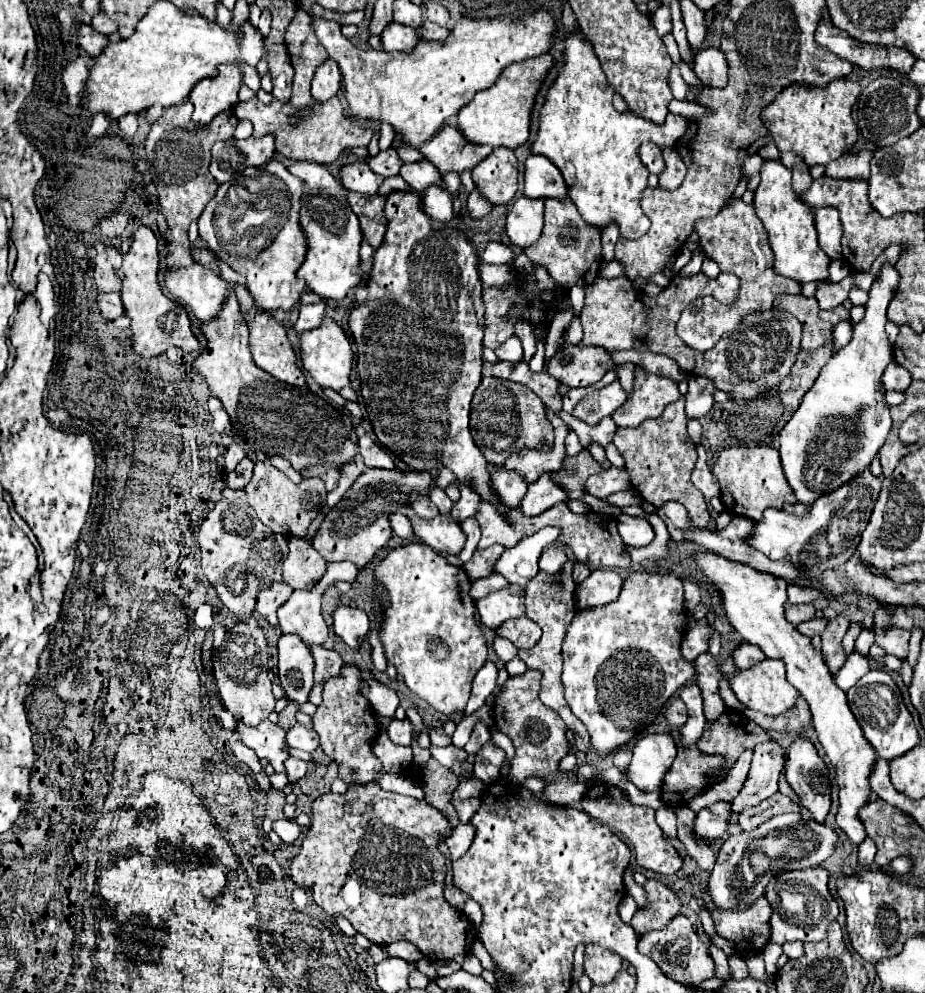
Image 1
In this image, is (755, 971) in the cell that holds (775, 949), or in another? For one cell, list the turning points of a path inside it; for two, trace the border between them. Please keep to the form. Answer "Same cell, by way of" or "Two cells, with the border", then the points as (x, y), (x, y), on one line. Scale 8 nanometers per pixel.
Two cells, with the border (762, 953), (767, 973)

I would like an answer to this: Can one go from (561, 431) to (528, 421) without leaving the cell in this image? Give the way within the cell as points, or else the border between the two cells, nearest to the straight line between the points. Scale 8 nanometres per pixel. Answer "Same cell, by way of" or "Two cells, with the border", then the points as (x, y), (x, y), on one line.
Two cells, with the border (504, 467), (508, 457), (521, 450), (549, 451), (552, 448), (554, 428), (551, 421), (547, 418), (546, 407)

